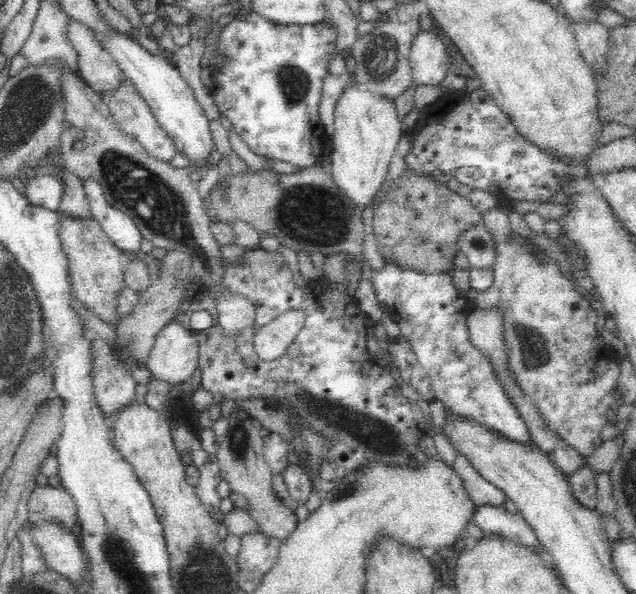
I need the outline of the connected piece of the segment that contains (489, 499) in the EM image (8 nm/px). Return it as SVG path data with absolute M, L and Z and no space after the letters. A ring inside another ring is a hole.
M462 450L456 451L453 468L466 482L465 488L478 506L503 506L502 504L506 502L507 495L498 486L489 482L480 473L480 469L474 467L472 460Z

